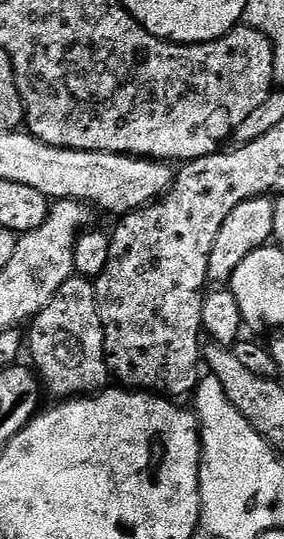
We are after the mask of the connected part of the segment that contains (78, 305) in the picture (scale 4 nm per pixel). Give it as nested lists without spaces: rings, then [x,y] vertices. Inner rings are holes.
[[[83,277],[68,279],[50,297],[26,331],[26,351],[32,354],[31,366],[43,386],[57,400],[91,397],[109,386],[110,376],[104,356],[102,317],[98,317],[96,289],[93,280]]]

